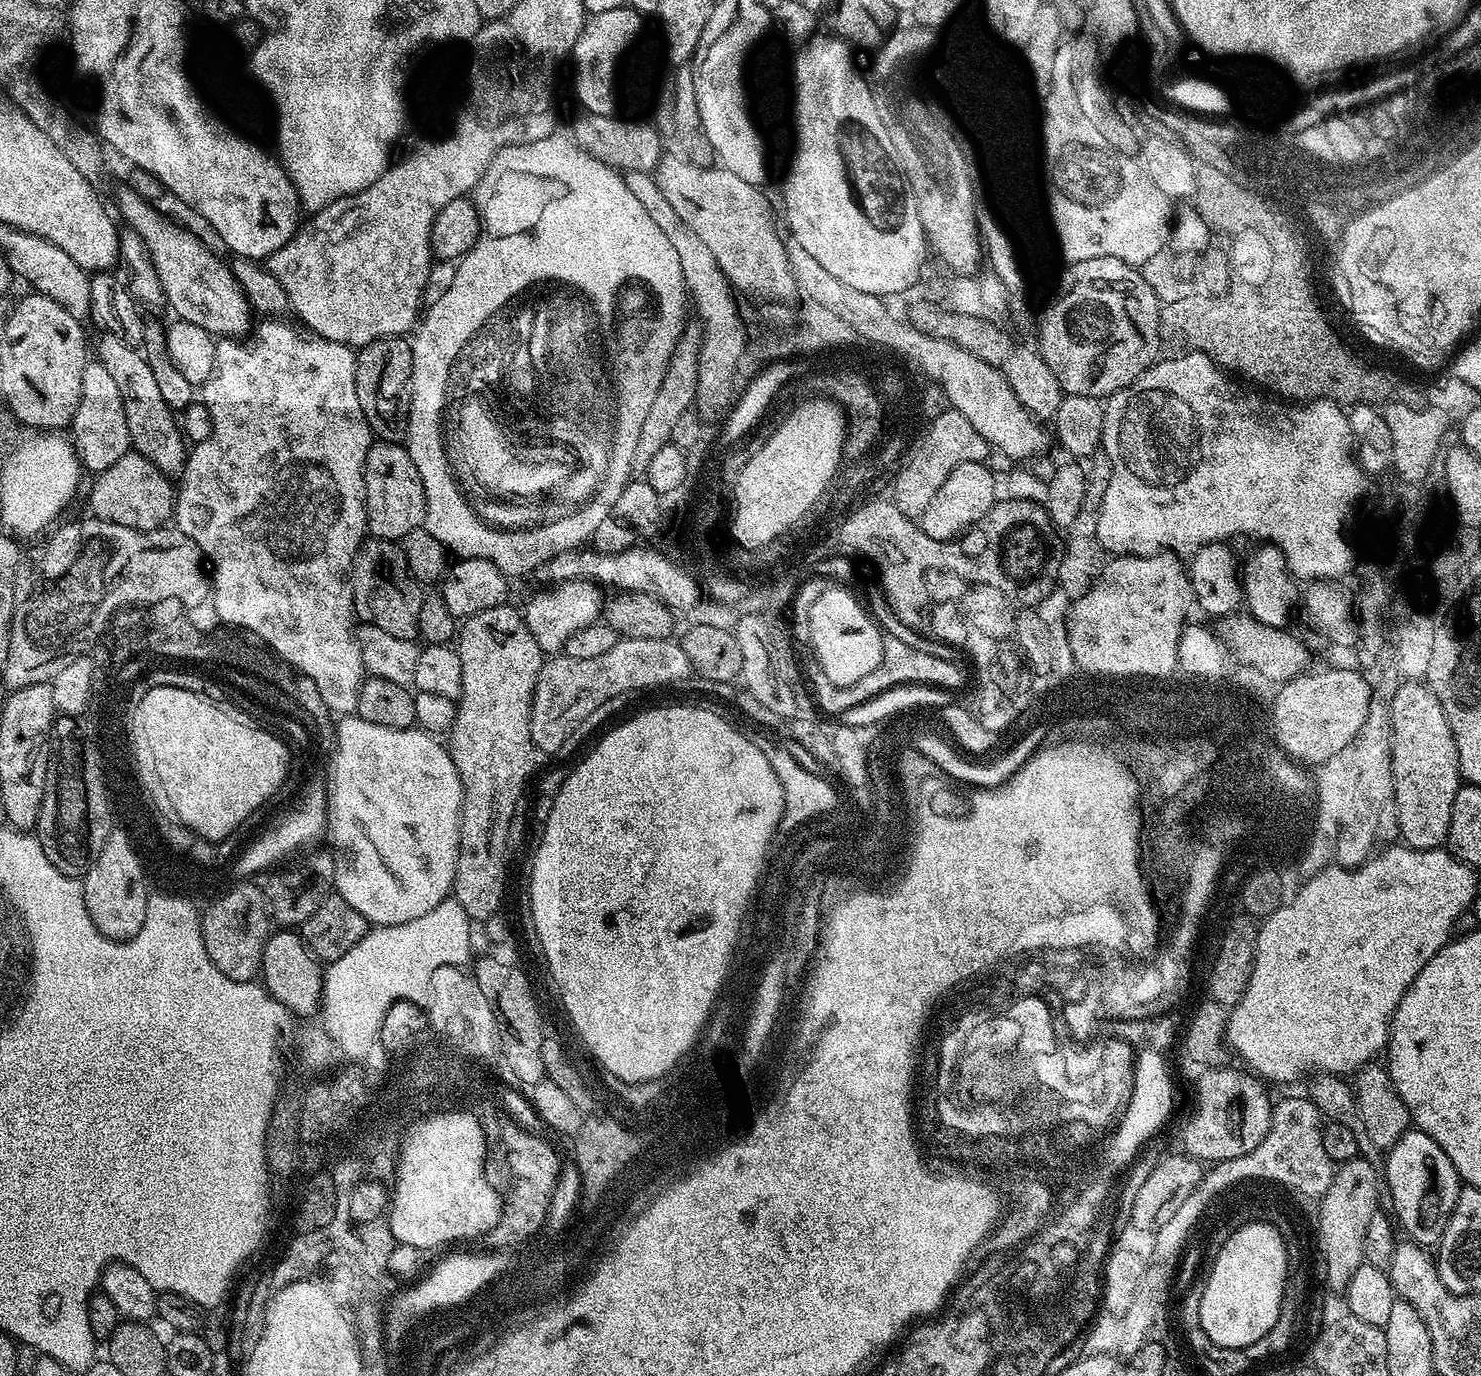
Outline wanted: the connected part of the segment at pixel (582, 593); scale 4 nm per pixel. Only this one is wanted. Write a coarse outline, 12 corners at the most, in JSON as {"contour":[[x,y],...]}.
{"contour":[[591,580],[545,587],[523,605],[546,654],[597,623],[606,596]]}

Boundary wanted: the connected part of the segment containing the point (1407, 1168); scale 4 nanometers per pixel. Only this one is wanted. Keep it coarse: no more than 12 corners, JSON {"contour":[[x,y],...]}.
{"contour":[[1424,1132],[1387,1149],[1395,1219],[1421,1246],[1444,1235],[1462,1187]]}

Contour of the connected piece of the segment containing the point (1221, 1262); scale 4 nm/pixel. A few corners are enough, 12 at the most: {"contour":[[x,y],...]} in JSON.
{"contour":[[1244,1224],[1211,1261],[1201,1329],[1251,1349],[1279,1316],[1288,1256]]}

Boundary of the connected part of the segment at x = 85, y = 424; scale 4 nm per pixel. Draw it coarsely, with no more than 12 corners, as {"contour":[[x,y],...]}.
{"contour":[[106,366],[82,370],[70,425],[80,463],[105,472],[132,439]]}

